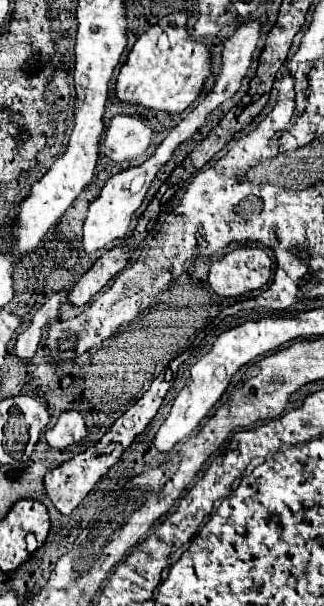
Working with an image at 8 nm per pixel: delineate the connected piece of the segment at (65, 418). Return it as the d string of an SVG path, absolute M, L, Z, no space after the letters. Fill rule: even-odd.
M63 412L53 428L45 432L45 438L51 448L67 450L71 444L81 442L87 436L87 428L83 416L79 412Z

